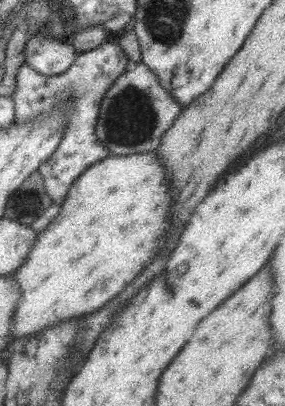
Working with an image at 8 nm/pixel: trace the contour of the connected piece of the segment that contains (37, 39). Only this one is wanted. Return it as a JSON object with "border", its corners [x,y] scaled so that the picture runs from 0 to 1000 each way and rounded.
{"border":[[[119,81],[84,111],[84,155],[147,187],[225,177],[260,153],[267,128],[242,99]]]}

